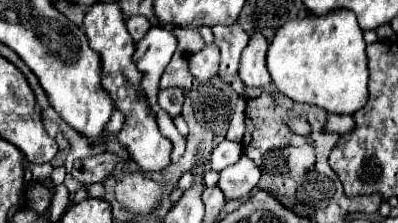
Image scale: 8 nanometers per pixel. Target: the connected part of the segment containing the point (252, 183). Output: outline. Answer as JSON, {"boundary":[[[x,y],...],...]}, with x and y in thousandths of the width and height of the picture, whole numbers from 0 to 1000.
{"boundary":[[[608,700],[593,735],[553,771],[548,834],[563,861],[563,888],[583,897],[583,888],[623,879],[643,843],[648,807],[653,807],[653,762],[638,744],[628,709]]]}

